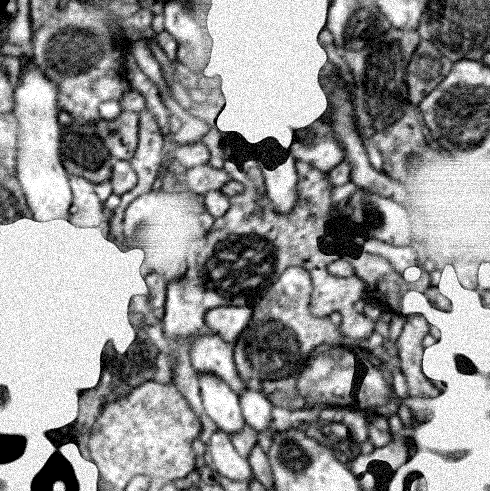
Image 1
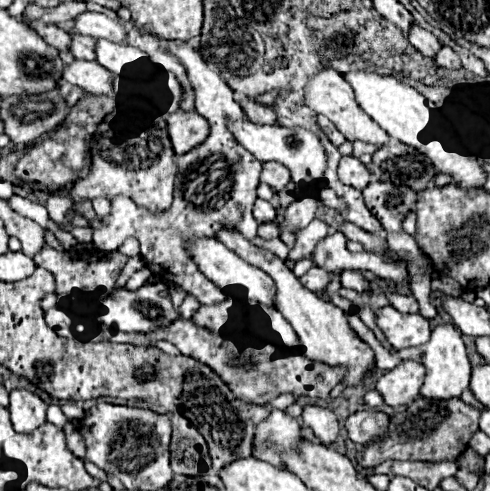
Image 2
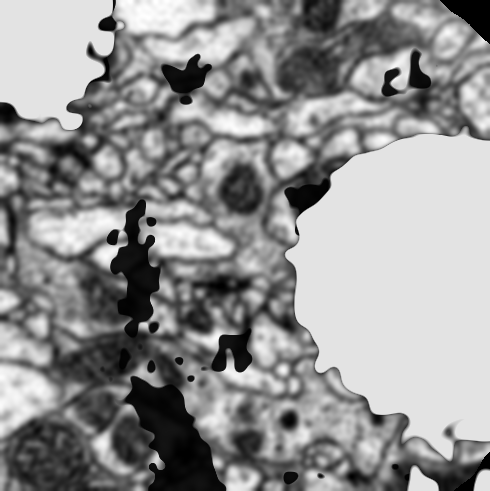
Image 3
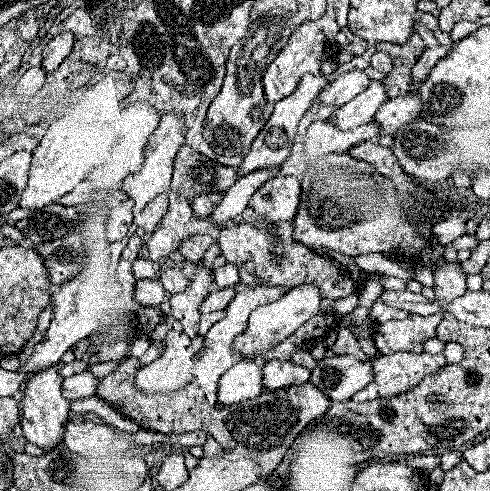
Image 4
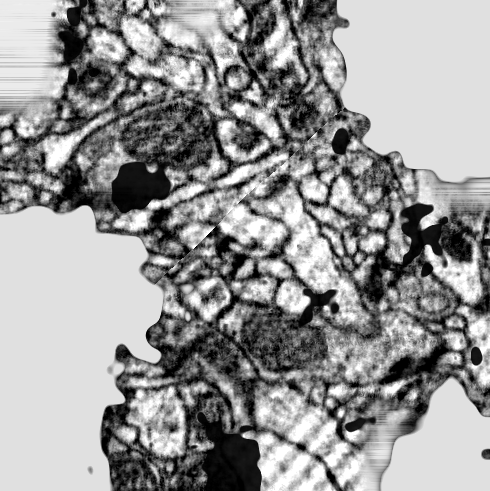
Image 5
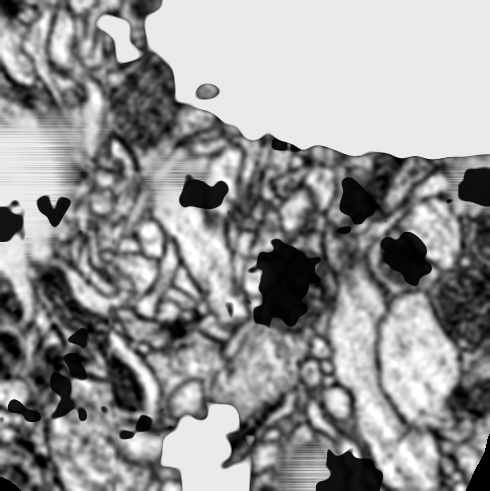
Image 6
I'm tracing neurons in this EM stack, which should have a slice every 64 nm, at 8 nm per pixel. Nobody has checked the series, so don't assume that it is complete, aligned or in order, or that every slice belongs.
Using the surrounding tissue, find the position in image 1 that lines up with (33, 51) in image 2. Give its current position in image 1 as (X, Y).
(289, 478)

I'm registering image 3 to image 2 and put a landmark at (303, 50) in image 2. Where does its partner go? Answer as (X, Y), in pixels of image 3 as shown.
(253, 24)

